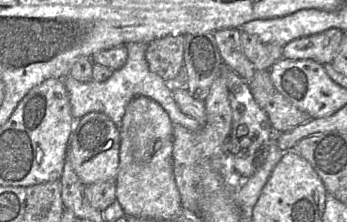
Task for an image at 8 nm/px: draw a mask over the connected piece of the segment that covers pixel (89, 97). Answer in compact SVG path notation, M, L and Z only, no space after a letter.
M130 42L126 45L127 60L125 64L105 81L90 80L80 82L72 77L64 78L64 84L69 95L71 114L75 120L80 120L90 112L101 112L107 115L116 125L120 125L128 103L136 96L146 96L158 102L168 113L173 124L180 124L190 130L199 129L202 125L190 116L185 115L177 106L169 81L164 80L149 69L145 58L147 44Z

